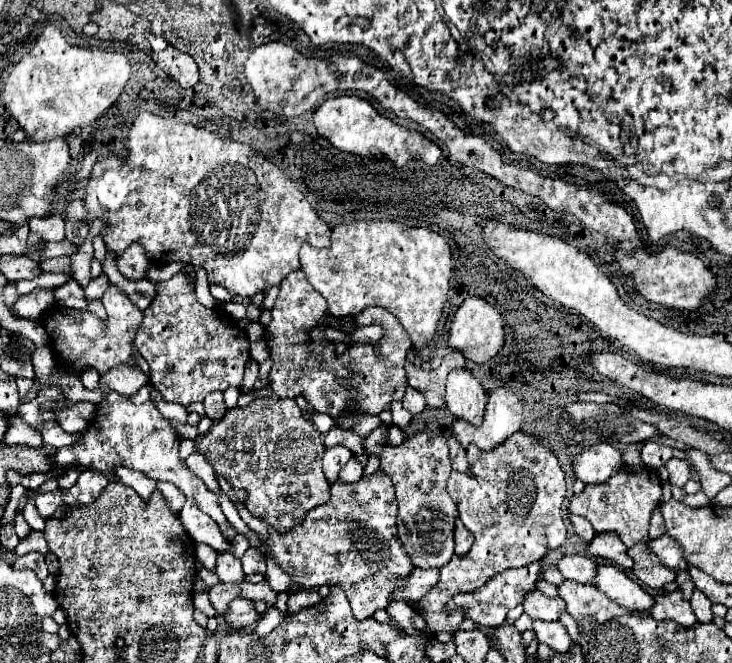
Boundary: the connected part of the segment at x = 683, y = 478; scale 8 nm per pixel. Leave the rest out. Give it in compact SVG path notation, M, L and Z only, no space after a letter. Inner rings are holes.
M671 458L667 464L665 464L667 472L669 472L669 482L675 484L675 486L683 486L689 478L691 478L691 468L685 460L679 460L679 458Z

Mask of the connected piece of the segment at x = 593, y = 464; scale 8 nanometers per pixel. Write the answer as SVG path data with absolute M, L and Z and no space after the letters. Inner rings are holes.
M595 444L573 458L573 472L585 484L599 484L623 468L621 452L609 444Z

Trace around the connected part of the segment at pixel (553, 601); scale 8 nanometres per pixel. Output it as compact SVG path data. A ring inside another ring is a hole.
M533 590L531 594L527 594L527 598L523 600L523 608L525 612L533 618L533 620L549 620L549 622L557 622L559 616L567 610L565 600L563 598L549 598L545 594L541 594L539 590Z

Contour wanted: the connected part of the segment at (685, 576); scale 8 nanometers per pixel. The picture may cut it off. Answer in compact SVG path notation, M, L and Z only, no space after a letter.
M677 572L675 582L677 582L679 590L683 592L683 598L685 598L685 600L689 600L689 598L691 598L691 594L693 594L693 590L695 590L695 584L693 584L693 580L691 580L689 572Z

